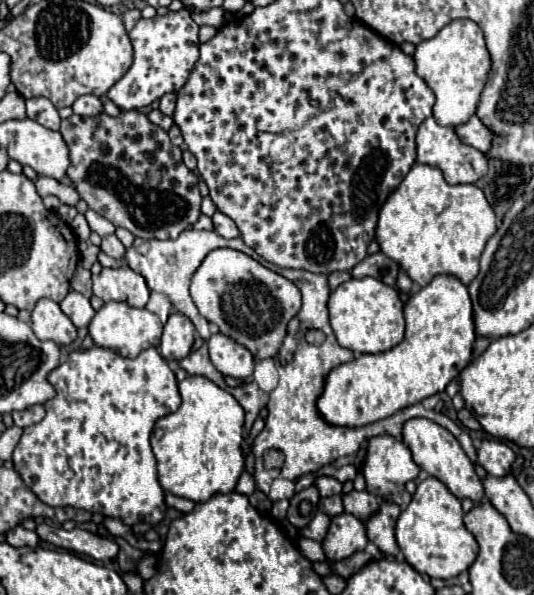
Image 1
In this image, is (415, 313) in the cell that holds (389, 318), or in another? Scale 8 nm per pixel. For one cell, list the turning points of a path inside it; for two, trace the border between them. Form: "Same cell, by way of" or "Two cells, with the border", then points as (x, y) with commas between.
Two cells, with the border (362, 354), (376, 354), (382, 351), (389, 351), (404, 339), (405, 317), (403, 314), (403, 304)

